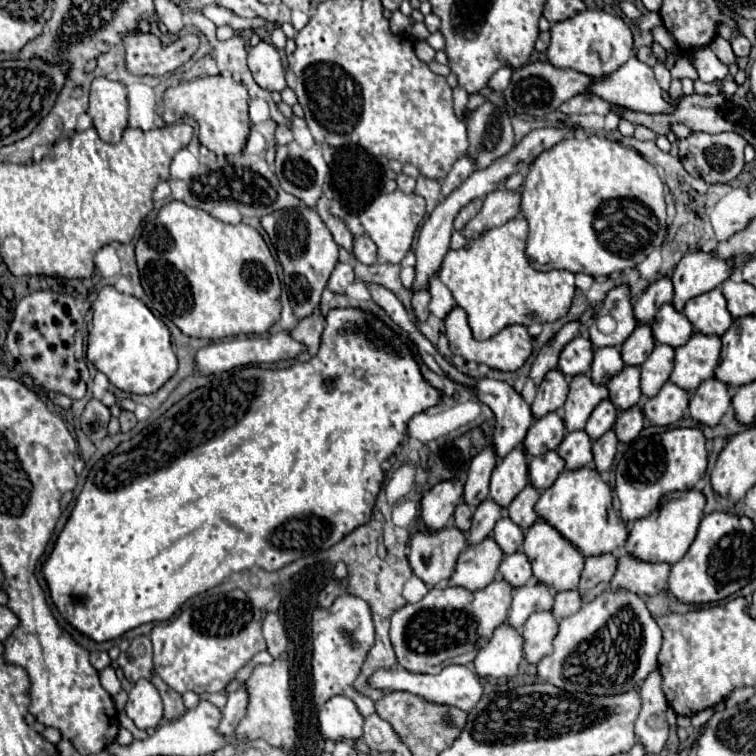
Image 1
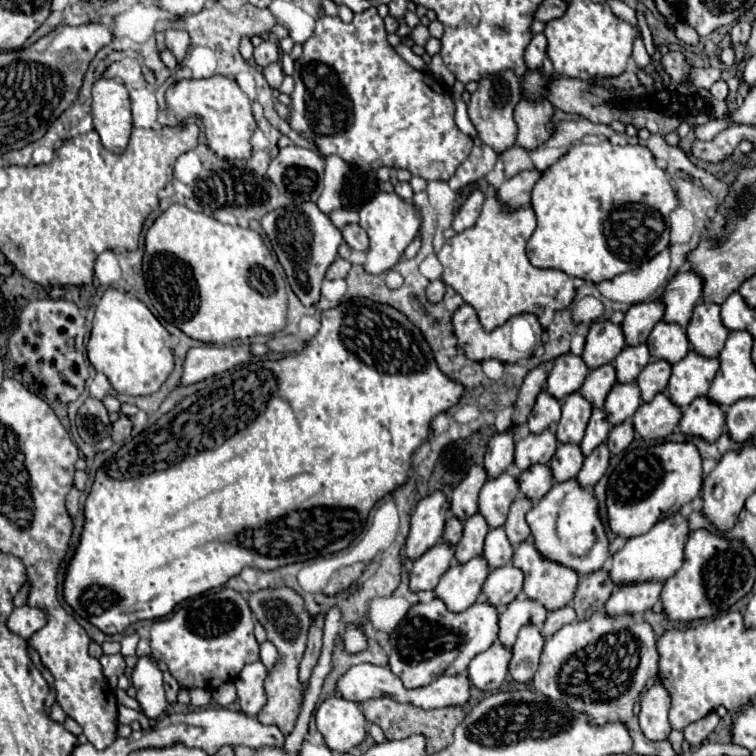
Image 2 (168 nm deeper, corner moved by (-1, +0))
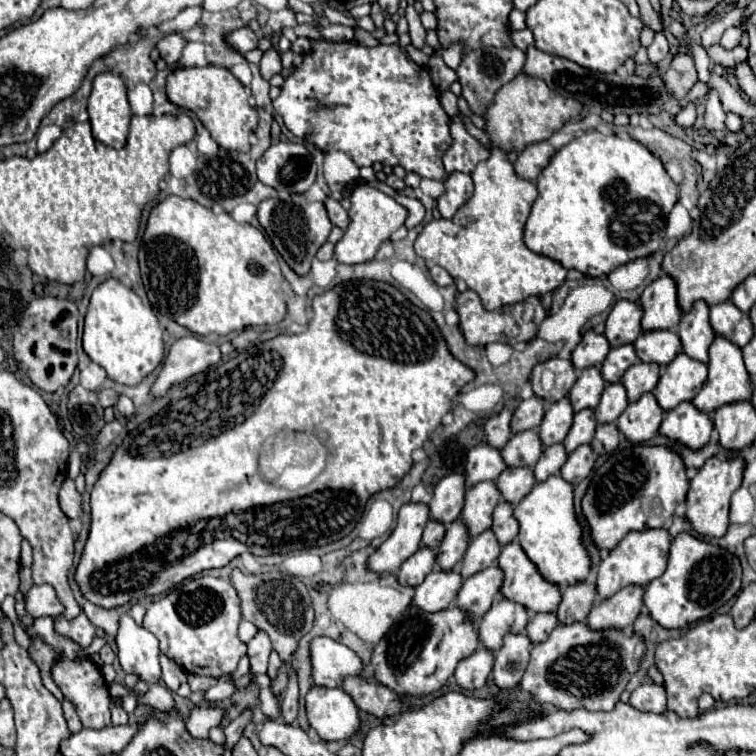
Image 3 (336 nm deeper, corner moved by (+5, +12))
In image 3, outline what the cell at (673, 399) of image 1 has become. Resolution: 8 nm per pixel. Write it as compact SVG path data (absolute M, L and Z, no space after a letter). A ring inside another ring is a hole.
M652 392L640 396L640 400L630 402L628 408L618 418L618 430L626 434L632 442L646 442L650 440L660 424L662 424L664 410L658 406Z

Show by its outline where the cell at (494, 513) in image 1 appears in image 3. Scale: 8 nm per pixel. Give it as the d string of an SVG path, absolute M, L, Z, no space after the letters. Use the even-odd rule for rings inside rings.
M462 518L454 520L450 528L446 530L446 536L438 550L438 564L442 570L452 570L464 556L470 542L470 532L466 532L466 524L462 524Z

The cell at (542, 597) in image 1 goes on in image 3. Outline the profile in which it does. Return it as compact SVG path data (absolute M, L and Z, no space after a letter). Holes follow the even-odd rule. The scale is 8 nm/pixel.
M504 596L492 604L492 608L480 620L478 632L480 640L492 652L502 648L502 638L506 632L522 632L528 624L528 610L522 604L514 604Z

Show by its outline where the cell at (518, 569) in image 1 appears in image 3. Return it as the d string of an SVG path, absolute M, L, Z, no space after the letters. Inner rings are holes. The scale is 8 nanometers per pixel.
M492 564L490 568L484 568L482 572L476 572L464 580L456 604L470 610L474 620L480 620L490 610L498 588L502 588L502 570L498 564Z

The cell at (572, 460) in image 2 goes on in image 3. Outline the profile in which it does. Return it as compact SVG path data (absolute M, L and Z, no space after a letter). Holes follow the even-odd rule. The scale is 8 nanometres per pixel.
M552 444L550 448L544 448L538 464L534 466L536 480L542 482L552 474L560 474L560 468L566 460L568 460L568 452L566 452L564 444Z

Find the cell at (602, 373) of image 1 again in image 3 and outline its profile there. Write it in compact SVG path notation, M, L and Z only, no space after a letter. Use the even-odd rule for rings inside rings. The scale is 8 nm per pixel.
M598 366L594 368L584 368L582 372L578 372L578 380L570 390L570 402L572 408L584 410L584 408L596 408L600 402L600 394L604 390L604 380L602 380L602 372Z

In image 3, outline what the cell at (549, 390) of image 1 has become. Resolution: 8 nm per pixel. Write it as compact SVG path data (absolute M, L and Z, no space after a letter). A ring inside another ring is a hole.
M532 396L528 400L522 400L514 412L512 418L512 434L522 430L536 430L538 424L542 424L544 416L544 400L538 396Z

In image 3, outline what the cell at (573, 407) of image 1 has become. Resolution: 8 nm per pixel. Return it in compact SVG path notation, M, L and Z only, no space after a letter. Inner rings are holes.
M568 396L554 402L550 406L550 410L546 412L540 428L538 428L538 434L540 434L542 442L546 446L562 442L566 438L570 426L572 426L572 418L574 418L574 408L572 408Z

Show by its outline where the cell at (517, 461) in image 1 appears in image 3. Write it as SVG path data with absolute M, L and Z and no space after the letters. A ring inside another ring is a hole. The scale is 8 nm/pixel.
M492 480L474 484L474 488L466 490L466 502L460 518L466 522L470 536L478 536L486 528L490 528L490 516L500 498L502 494Z

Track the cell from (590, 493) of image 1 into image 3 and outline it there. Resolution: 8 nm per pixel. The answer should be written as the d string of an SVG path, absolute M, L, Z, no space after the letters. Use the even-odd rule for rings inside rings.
M550 476L538 482L532 492L514 506L514 516L520 522L518 542L546 580L558 586L586 580L590 572L590 554L582 542L582 524L574 510L572 484L566 484L562 476Z

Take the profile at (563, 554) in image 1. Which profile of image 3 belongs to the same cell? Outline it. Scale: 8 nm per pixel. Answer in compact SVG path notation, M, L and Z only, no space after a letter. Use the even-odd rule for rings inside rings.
M514 540L506 546L502 546L502 554L498 556L498 564L504 572L504 584L502 584L502 596L510 598L514 602L520 602L522 606L526 606L530 612L556 612L560 600L562 600L562 590L558 584L546 580L536 564L526 556L526 552L522 550L522 546Z

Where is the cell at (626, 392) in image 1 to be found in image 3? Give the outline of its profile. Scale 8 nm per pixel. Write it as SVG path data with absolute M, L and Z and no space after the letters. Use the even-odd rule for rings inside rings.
M606 384L604 392L602 392L602 398L600 398L600 404L596 406L596 420L600 424L604 422L612 422L616 420L624 408L628 406L628 396L626 396L626 388L622 388L622 384Z

